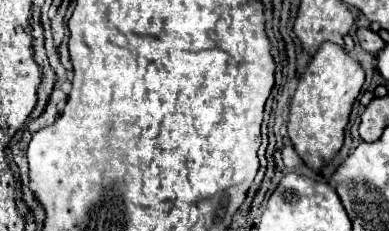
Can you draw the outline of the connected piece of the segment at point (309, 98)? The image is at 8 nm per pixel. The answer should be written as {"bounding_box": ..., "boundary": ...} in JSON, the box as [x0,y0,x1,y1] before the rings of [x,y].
{"bounding_box":[288,42,364,170],"boundary":[[[324,42],[312,56],[306,74],[300,78],[296,94],[290,104],[288,136],[294,150],[312,170],[320,170],[328,164],[344,144],[344,128],[348,124],[352,104],[356,102],[364,84],[362,66],[344,52],[342,46]]]}

